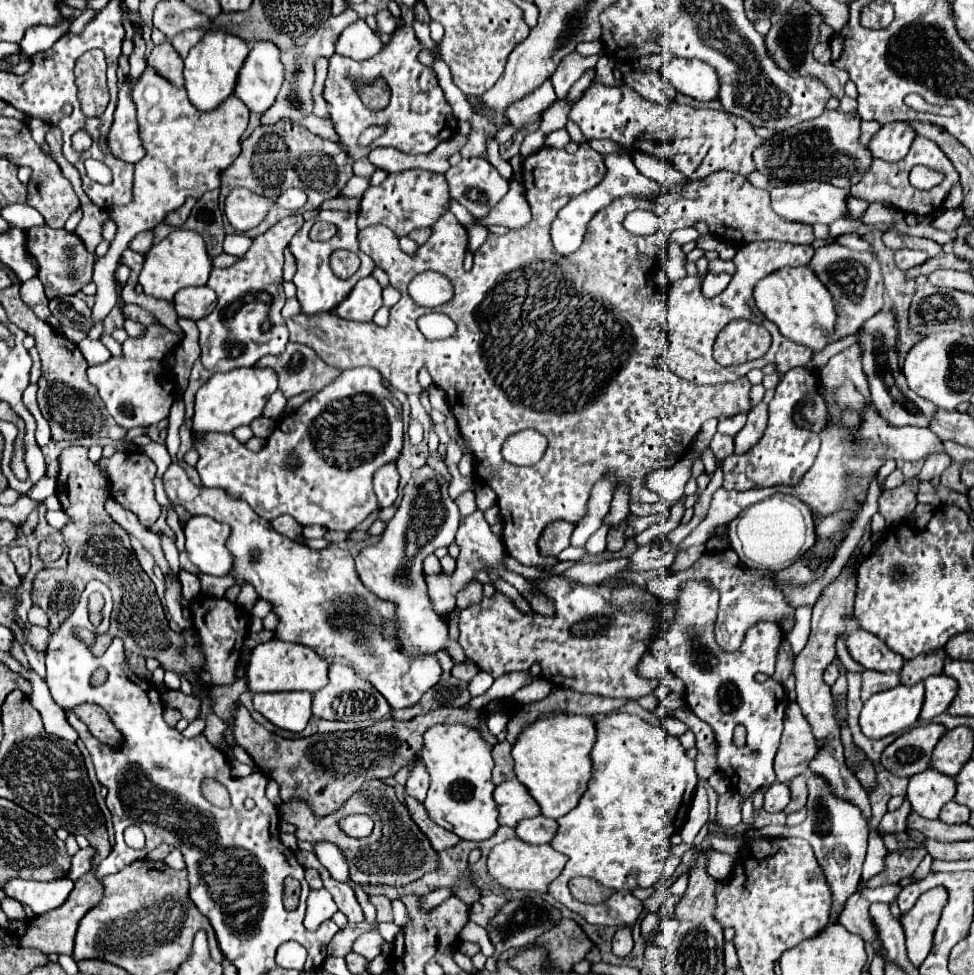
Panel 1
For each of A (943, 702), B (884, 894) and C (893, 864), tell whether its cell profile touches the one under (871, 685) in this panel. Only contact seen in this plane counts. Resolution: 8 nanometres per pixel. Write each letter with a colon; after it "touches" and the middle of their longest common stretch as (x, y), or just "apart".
A: apart
B: apart
C: apart

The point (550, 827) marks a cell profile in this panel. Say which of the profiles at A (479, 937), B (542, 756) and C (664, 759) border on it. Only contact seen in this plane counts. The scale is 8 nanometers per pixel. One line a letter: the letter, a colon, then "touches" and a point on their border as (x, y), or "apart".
A: apart
B: touches (548, 817)
C: touches (556, 830)

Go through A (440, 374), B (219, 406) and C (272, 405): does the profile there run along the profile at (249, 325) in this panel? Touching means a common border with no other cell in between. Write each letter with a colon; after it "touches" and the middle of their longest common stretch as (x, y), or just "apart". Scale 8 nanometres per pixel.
A: touches (287, 329)
B: touches (231, 370)
C: apart

